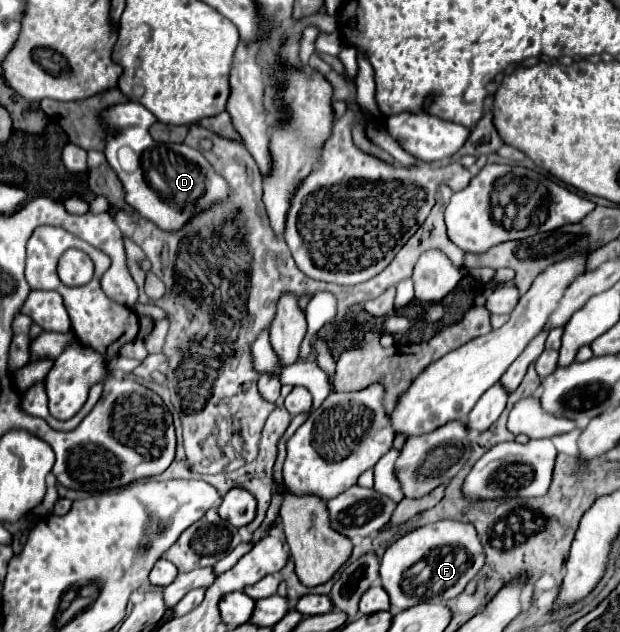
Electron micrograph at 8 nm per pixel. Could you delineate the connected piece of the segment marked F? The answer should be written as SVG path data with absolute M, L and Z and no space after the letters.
M444 519L406 533L386 549L380 563L380 579L390 597L390 611L404 611L434 597L438 601L454 599L484 567L484 561L486 555L472 523Z

